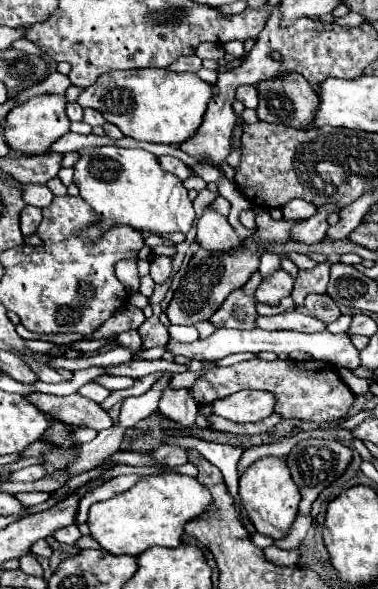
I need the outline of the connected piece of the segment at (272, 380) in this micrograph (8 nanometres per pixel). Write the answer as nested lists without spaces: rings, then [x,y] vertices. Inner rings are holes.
[[[251,359],[231,367],[215,367],[207,375],[203,375],[193,387],[193,395],[199,405],[213,403],[215,399],[223,399],[243,389],[263,389],[279,395],[279,413],[281,417],[299,417],[311,419],[315,423],[329,423],[341,421],[347,417],[347,409],[351,407],[355,395],[351,389],[339,379],[335,367],[323,361],[265,361],[265,359]]]

